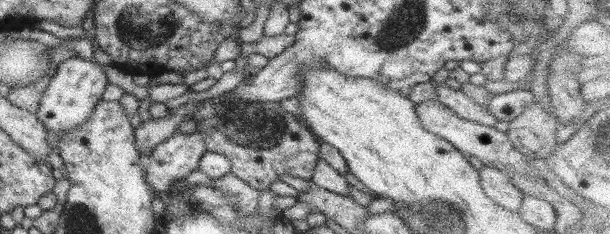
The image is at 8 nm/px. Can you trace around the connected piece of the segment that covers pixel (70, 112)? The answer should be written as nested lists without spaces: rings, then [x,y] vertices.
[[[78,55],[70,57],[58,65],[54,76],[49,80],[40,100],[37,119],[42,122],[46,130],[60,135],[61,139],[90,116],[94,107],[101,101],[106,86],[108,78],[99,63],[85,60]]]

